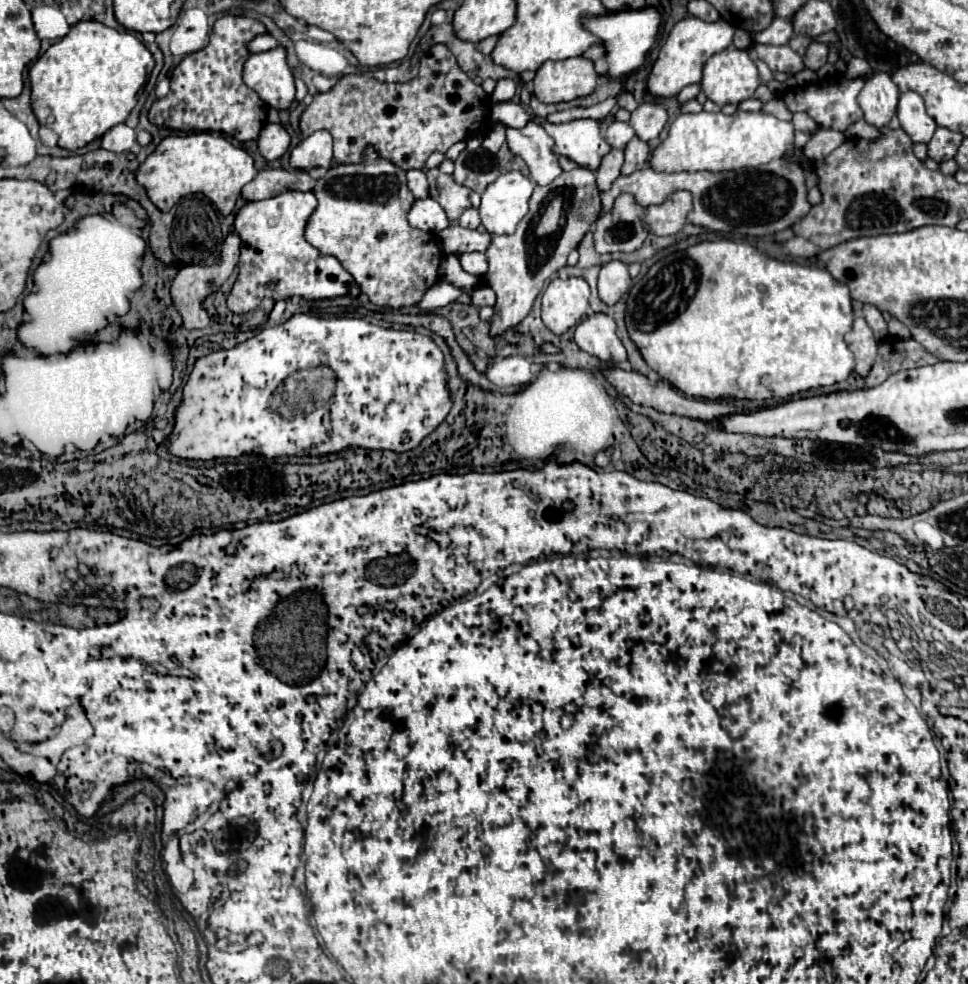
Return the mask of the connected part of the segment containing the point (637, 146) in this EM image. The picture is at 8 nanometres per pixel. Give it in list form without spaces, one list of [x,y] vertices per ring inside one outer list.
[[[634,136],[628,146],[624,148],[624,166],[622,166],[622,174],[632,174],[634,170],[640,170],[648,164],[648,158],[650,158],[650,148],[648,148],[648,142],[640,140],[638,136]]]

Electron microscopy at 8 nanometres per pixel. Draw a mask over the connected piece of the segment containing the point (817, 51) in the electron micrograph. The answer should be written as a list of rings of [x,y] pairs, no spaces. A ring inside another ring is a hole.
[[[812,42],[812,46],[808,46],[804,54],[804,66],[810,70],[818,70],[820,66],[826,64],[826,56],[828,56],[828,46],[822,42]]]

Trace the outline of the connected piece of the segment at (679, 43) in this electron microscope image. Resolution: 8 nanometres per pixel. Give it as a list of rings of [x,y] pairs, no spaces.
[[[688,16],[688,18],[680,20],[672,28],[672,32],[668,34],[668,38],[662,44],[660,54],[652,66],[652,72],[648,78],[650,94],[654,94],[658,98],[670,98],[670,96],[676,96],[684,86],[700,82],[702,80],[702,68],[704,68],[706,60],[712,54],[732,46],[732,38],[734,38],[734,26],[724,22],[724,20],[704,22],[696,16]]]

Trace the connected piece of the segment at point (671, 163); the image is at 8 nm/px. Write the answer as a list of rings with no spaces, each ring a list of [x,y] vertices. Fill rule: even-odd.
[[[736,110],[734,114],[680,114],[668,130],[668,138],[652,152],[650,166],[656,170],[668,172],[724,172],[738,170],[746,166],[768,164],[770,160],[788,160],[802,162],[804,148],[794,142],[794,124],[786,120],[778,120],[766,112],[744,112]]]

